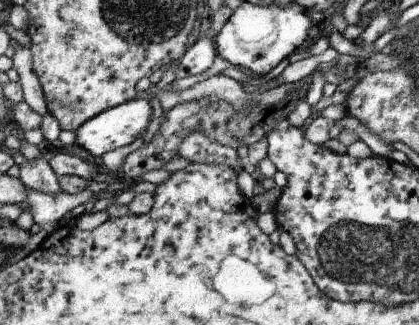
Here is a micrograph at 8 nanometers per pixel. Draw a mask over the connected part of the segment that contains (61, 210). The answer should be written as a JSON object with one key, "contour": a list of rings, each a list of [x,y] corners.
{"contour":[[[27,188],[27,202],[30,212],[33,214],[35,227],[42,228],[50,234],[57,226],[63,224],[72,208],[84,204],[90,200],[96,201],[95,192],[86,188],[76,194],[68,194],[62,191],[58,194],[46,194]]]}

